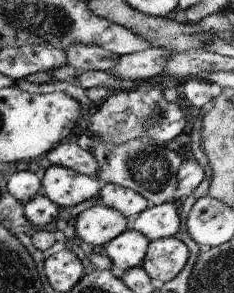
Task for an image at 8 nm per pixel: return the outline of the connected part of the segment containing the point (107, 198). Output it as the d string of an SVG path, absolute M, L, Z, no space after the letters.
M103 183L98 202L121 211L125 216L136 216L150 206L144 195L114 183Z

